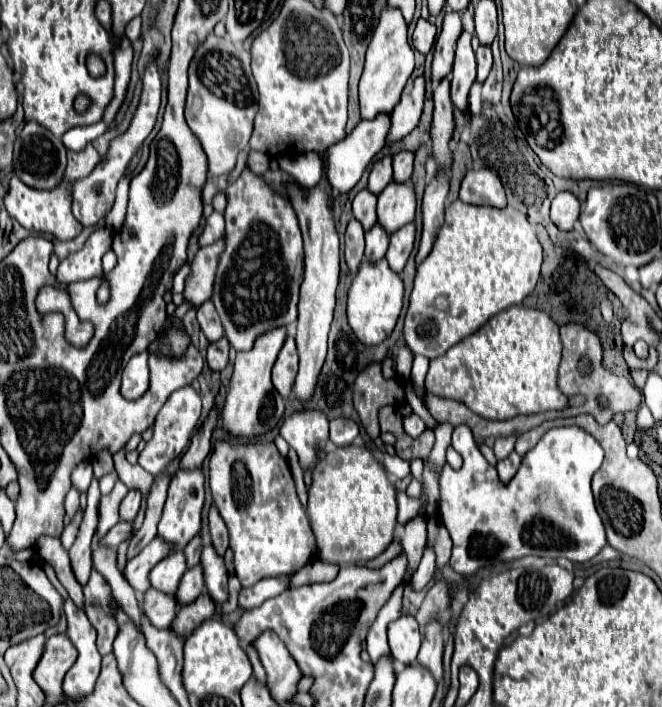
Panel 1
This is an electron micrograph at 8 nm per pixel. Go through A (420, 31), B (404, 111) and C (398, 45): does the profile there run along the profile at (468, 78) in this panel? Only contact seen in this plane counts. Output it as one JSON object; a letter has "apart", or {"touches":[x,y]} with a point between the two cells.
{"A":"apart","B":"apart","C":"apart"}

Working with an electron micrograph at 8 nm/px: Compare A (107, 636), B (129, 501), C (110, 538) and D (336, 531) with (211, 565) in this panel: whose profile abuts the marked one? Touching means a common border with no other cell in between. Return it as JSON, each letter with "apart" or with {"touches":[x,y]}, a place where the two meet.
{"A":"apart","B":"apart","C":"apart","D":"apart"}

